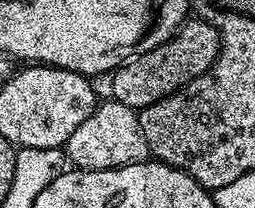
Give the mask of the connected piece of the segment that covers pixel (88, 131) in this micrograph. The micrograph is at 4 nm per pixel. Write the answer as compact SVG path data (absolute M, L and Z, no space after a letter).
M111 98L105 99L106 102L97 103L96 109L70 134L66 145L66 156L72 160L77 169L102 170L103 168L121 168L127 164L141 164L149 159L150 153L148 143L142 134L142 126L137 109L130 106L122 106L122 102Z

